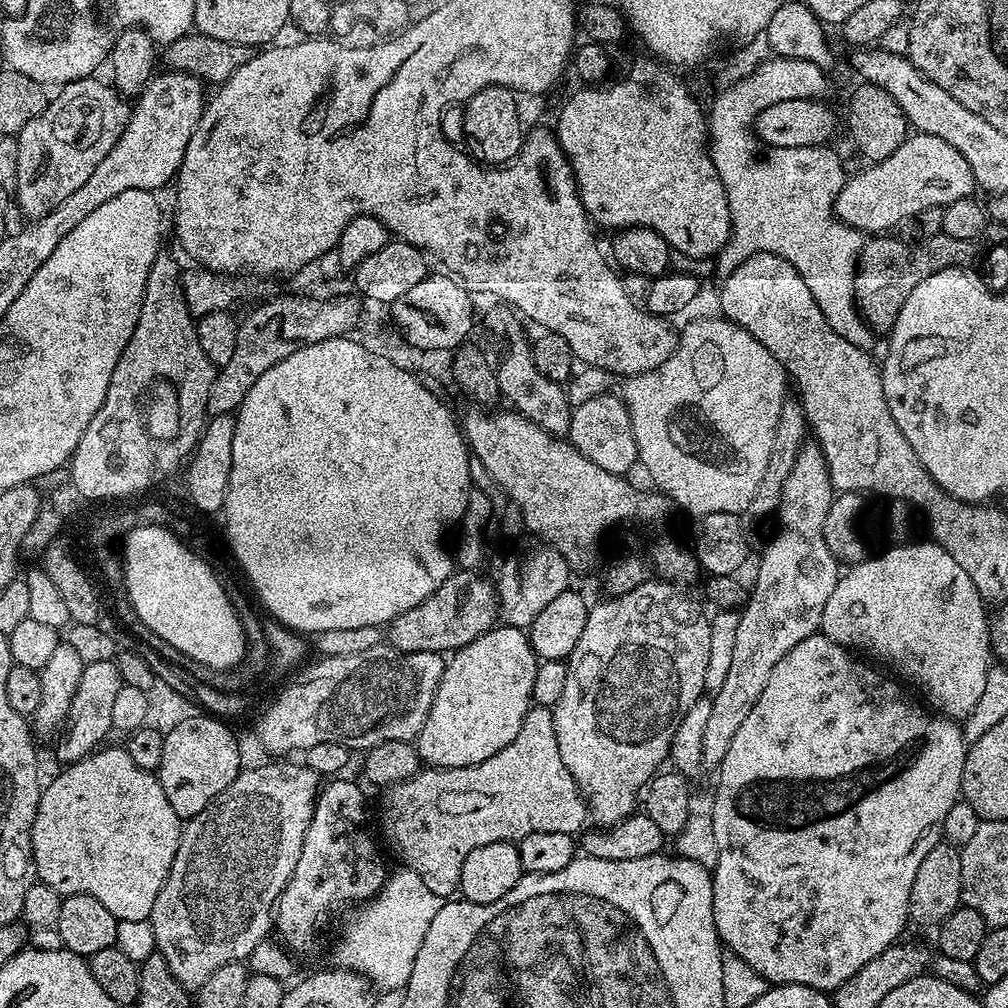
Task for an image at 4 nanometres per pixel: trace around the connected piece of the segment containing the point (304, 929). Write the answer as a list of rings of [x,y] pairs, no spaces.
[[[332,778],[317,791],[314,814],[310,818],[310,826],[306,830],[306,838],[302,842],[302,854],[298,858],[298,866],[294,866],[294,874],[290,874],[288,884],[274,909],[274,928],[285,949],[296,952],[308,952],[320,940],[320,923],[328,916],[331,908],[339,904],[348,904],[351,900],[367,902],[380,892],[380,887],[388,879],[389,869],[384,869],[384,860],[380,857],[381,845],[364,829],[368,820],[368,812],[364,809],[364,792],[352,780]]]

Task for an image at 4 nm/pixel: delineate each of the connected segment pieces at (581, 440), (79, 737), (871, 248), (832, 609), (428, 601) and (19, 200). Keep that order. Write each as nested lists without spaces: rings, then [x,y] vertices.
[[[612,395],[595,396],[590,402],[575,405],[566,436],[583,456],[594,462],[594,466],[602,466],[602,470],[615,476],[627,477],[628,471],[637,467],[638,446],[634,442],[628,407],[619,395]]]
[[[115,659],[84,665],[82,678],[78,678],[78,690],[74,690],[74,698],[70,702],[66,721],[68,733],[65,734],[64,740],[56,744],[56,756],[61,760],[61,765],[67,766],[86,758],[107,741],[104,739],[107,738],[108,732],[113,731],[110,717],[120,686],[120,666]]]
[[[876,236],[869,239],[862,249],[856,270],[856,303],[860,314],[876,334],[891,333],[898,318],[898,310],[910,298],[911,290],[938,270],[950,268],[971,269],[976,263],[974,246],[954,242],[954,238],[934,238],[922,250],[908,250],[900,246],[896,236]]]
[[[912,543],[888,546],[892,548],[877,556],[869,555],[860,564],[851,565],[841,575],[838,586],[834,586],[834,594],[826,598],[819,631],[853,653],[873,656],[877,665],[889,664],[901,681],[909,680],[920,687],[921,694],[925,696],[923,699],[932,700],[931,707],[939,715],[965,718],[975,710],[986,687],[988,669],[994,664],[990,612],[988,616],[986,601],[980,597],[974,582],[970,582],[970,574],[966,574],[954,558],[938,554],[935,543]]]
[[[456,570],[414,610],[406,610],[394,618],[386,628],[386,640],[392,647],[403,652],[438,652],[451,654],[456,649],[474,642],[498,624],[498,601],[491,579],[476,576],[472,570]]]
[[[89,78],[63,85],[57,96],[16,136],[18,142],[18,178],[14,204],[29,221],[50,214],[69,194],[94,174],[94,166],[110,154],[114,142],[126,130],[130,104],[111,83]]]

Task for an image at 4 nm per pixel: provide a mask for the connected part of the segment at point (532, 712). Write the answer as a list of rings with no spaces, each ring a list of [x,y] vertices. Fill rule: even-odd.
[[[533,706],[528,709],[522,722],[522,730],[510,746],[502,746],[494,758],[461,768],[429,768],[403,780],[401,784],[387,789],[380,804],[380,828],[384,831],[383,843],[392,847],[392,852],[409,872],[418,874],[426,882],[426,890],[438,897],[452,898],[457,895],[462,878],[462,862],[470,850],[478,846],[490,846],[490,842],[519,842],[526,834],[534,834],[545,828],[556,834],[576,834],[589,819],[590,813],[580,795],[562,754],[558,754],[558,738],[554,734],[551,708]]]

